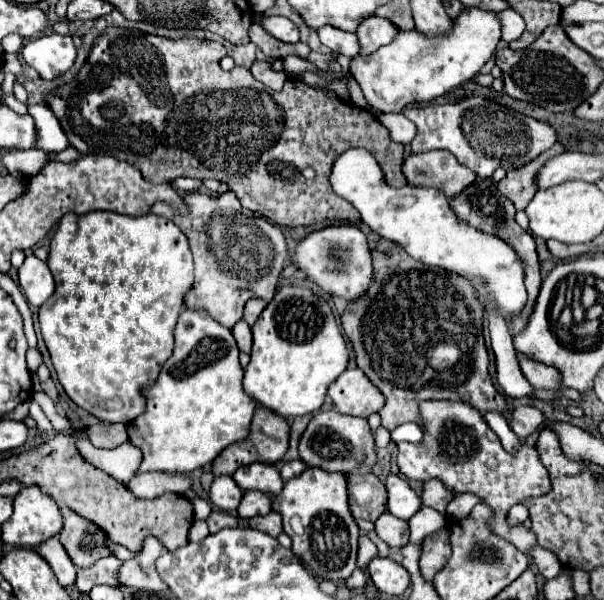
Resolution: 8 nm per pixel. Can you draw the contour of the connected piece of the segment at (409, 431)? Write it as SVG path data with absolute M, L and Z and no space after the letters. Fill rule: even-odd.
M405 423L405 425L397 427L391 435L393 435L393 441L395 441L395 443L419 443L419 441L421 441L421 437L423 437L423 433L421 433L419 425L415 425L415 423Z

